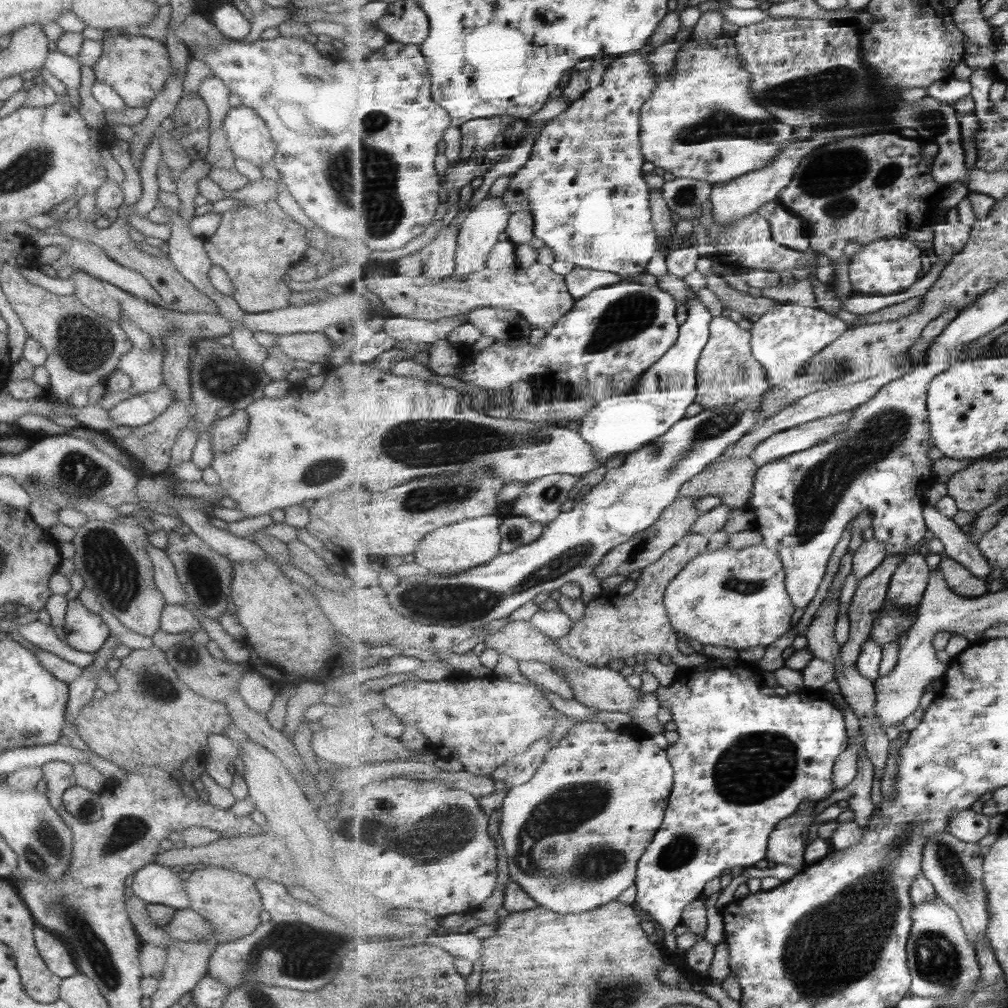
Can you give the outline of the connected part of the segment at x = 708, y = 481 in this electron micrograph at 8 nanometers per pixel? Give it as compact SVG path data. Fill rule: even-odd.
M726 453L711 462L701 474L697 474L692 481L685 482L685 486L680 489L681 497L697 495L702 497L705 495L721 496L721 504L727 505L732 509L748 508L749 502L753 498L753 488L755 483L755 474L760 466L747 456L727 456Z

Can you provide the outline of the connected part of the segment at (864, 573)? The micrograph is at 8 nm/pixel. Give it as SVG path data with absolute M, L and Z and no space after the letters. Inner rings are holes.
M872 538L863 542L858 549L855 550L853 556L853 575L857 584L860 580L871 575L876 568L887 558L887 547L883 541Z

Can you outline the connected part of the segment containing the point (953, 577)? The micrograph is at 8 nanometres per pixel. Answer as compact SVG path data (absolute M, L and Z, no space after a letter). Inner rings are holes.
M945 552L945 555L941 555L943 563L941 563L941 568L943 568L942 573L949 583L949 587L965 598L975 598L987 594L987 581L977 578L973 572L968 568L965 568L963 564L957 562L953 559L951 555Z

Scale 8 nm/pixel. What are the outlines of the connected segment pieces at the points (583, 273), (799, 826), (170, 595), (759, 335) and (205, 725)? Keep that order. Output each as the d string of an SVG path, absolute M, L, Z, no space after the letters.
M575 266L564 278L569 286L569 292L576 300L581 300L594 290L622 282L620 275L608 271L580 268L579 266Z
M811 808L805 812L797 812L784 821L777 824L769 839L769 852L765 860L772 860L775 864L786 864L793 866L799 873L803 871L807 864L803 859L804 841L803 832L809 830L815 822L819 812L815 814L817 808Z
M145 539L145 552L147 552L153 567L153 583L161 592L165 604L185 604L185 601L188 600L187 595L181 588L173 565L165 551L151 545L148 539Z
M781 303L752 323L752 352L766 368L772 384L790 382L803 374L813 357L834 344L850 328L841 318L825 313L823 309Z
M154 645L131 650L125 658L120 658L120 665L113 678L116 680L117 691L105 694L99 700L92 699L79 712L73 726L94 754L126 772L143 766L159 766L163 772L170 773L193 756L203 760L209 736L223 733L232 722L224 704L198 696L183 685L167 663L164 652Z

